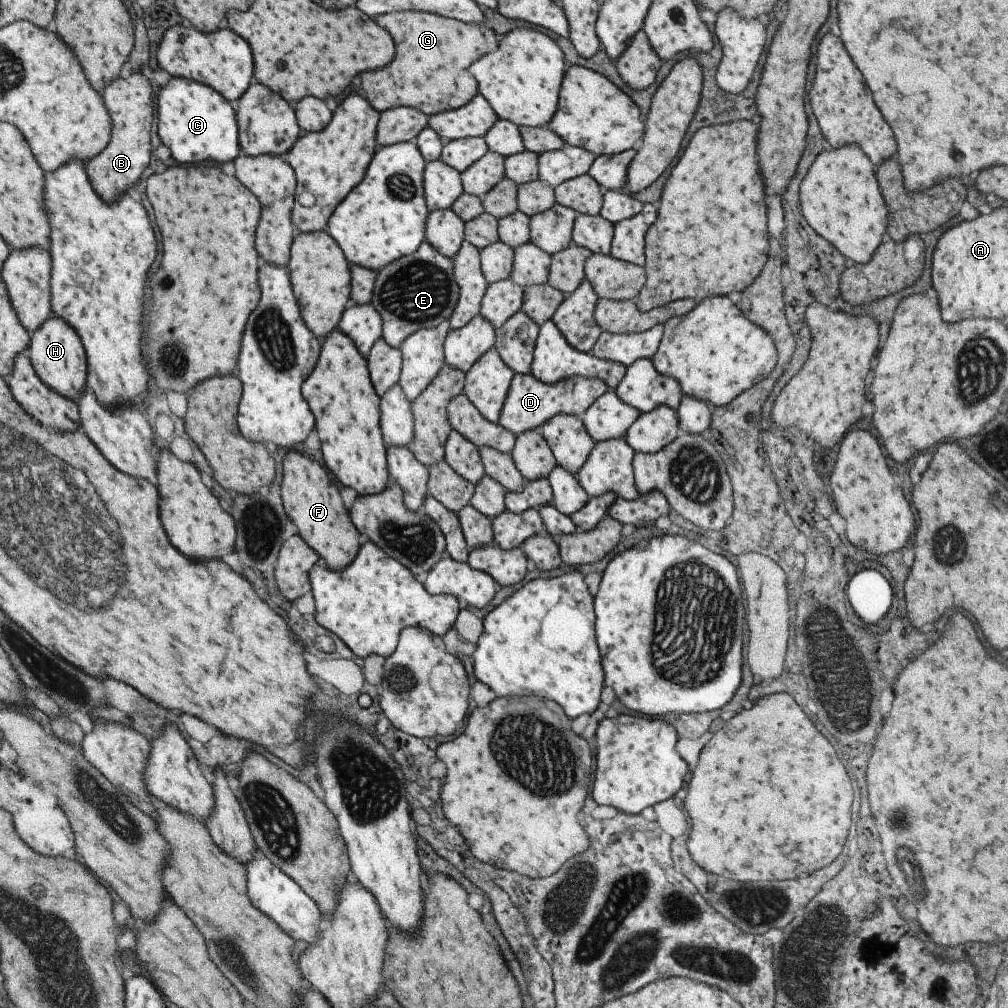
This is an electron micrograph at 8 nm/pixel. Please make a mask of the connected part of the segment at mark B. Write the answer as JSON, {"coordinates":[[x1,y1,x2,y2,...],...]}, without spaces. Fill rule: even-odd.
{"coordinates":[[133,72,128,78,116,78,101,93,104,105,112,120,111,138,108,145,92,160,85,162,85,170,94,191,104,202,114,202,124,192,134,193,133,186,152,160,150,130,154,122,150,80]]}

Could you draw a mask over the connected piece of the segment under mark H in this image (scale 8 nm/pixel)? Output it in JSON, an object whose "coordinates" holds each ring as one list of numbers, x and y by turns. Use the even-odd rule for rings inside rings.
{"coordinates":[[50,316,38,330,30,333,27,352,38,378,58,394,76,401,80,392,86,389,86,354,82,342,78,334,62,318]]}

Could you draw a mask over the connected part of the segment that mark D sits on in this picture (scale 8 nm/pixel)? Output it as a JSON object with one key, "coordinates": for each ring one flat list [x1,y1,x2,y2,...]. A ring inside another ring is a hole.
{"coordinates":[[530,373,515,374,500,414,499,424,517,437,524,432,540,428,558,414,581,417,602,394,609,391,606,382,602,382,600,378,572,376,556,384,542,384]]}

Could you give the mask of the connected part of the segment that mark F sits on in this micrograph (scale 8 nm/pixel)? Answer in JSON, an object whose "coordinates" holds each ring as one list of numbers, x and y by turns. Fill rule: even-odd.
{"coordinates":[[290,450,284,458,284,478,281,483,281,500,283,508,286,512,284,518,288,522,294,522,294,526,298,528,297,535,318,554,320,558,324,558,328,569,334,572,345,570,356,559,360,546,360,533,352,524,349,510,343,504,340,490,336,488,334,480,330,478,327,468,320,466,316,460,304,458,304,455,298,451]]}

